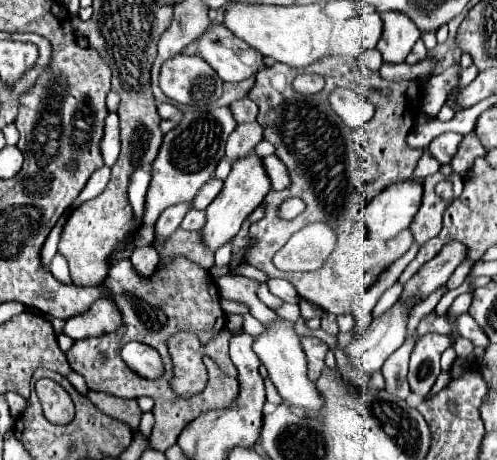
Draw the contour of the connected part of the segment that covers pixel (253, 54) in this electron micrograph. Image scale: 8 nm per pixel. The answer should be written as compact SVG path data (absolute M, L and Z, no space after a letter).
M213 24L203 36L195 40L197 56L201 56L223 82L239 82L257 74L263 56L235 38L223 24Z

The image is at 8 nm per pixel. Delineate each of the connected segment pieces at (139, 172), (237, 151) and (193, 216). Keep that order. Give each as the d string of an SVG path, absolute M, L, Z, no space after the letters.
M137 168L130 178L128 198L137 222L141 222L145 216L145 194L149 188L149 180L151 180L151 172L147 168Z
M249 122L249 124L239 124L233 134L227 140L227 152L225 156L235 162L239 158L245 158L251 154L251 150L255 148L255 144L259 144L263 140L263 128L259 128L257 122Z
M191 208L187 212L187 216L183 218L183 222L181 222L181 228L185 228L185 230L199 230L203 226L203 218L205 218L205 214L201 210Z

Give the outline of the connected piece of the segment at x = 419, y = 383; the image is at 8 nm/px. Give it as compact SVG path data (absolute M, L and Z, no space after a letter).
M423 334L415 342L409 360L409 386L421 398L425 398L431 392L441 372L439 368L441 354L449 344L451 338L443 334Z

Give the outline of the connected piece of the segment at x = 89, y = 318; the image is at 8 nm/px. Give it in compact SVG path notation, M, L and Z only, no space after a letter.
M107 294L99 298L87 312L69 318L63 332L75 340L83 340L115 332L121 324L123 324L121 310L115 304L113 296Z

